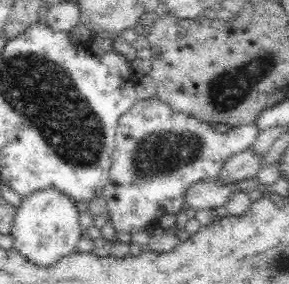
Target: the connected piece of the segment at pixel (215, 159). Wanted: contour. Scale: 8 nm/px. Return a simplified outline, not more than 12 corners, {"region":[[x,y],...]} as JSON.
{"region":[[138,100],[118,119],[101,195],[116,233],[183,209],[251,147],[254,123]]}

